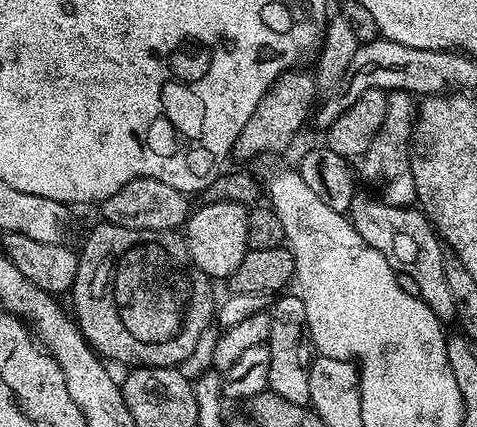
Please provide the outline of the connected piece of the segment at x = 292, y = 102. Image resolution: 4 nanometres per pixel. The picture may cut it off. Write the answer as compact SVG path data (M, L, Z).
M298 71L284 72L264 94L264 98L260 98L260 106L252 110L252 118L244 122L244 130L240 130L236 138L234 152L237 155L254 156L257 152L282 152L293 142L294 135L302 128L302 123L311 119L312 109L320 96L318 81L313 71Z

